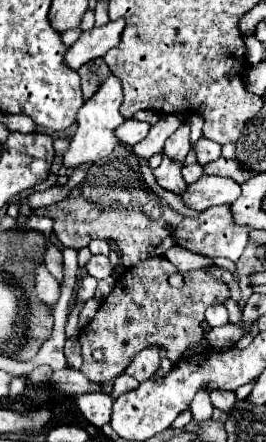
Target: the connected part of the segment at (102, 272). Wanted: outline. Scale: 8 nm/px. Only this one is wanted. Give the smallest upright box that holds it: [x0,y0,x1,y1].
[86,255,112,279]

